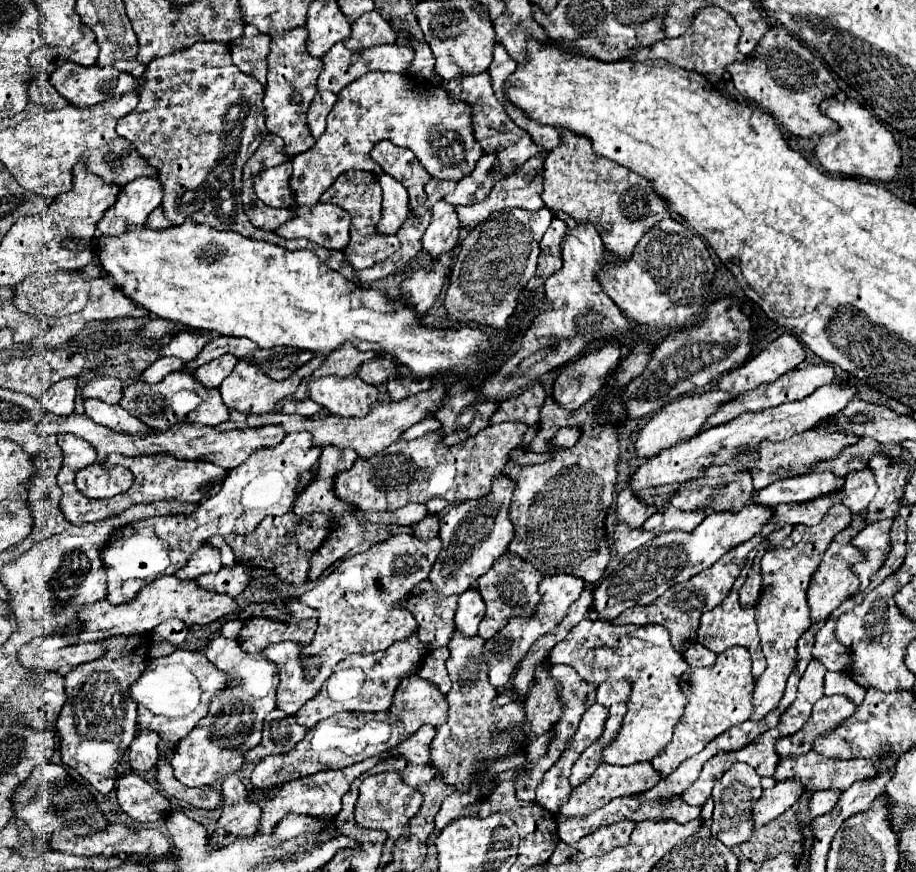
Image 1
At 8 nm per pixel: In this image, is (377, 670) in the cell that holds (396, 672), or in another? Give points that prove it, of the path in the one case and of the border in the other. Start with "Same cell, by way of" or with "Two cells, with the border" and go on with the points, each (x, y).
Same cell, by way of (387, 671)

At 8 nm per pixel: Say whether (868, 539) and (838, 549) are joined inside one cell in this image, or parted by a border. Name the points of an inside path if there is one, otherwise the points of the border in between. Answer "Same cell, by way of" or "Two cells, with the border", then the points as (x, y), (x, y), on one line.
Two cells, with the border (855, 565), (863, 562), (865, 555), (859, 547), (852, 543), (852, 539), (856, 538), (856, 535), (860, 534), (860, 531), (863, 531), (868, 523)

